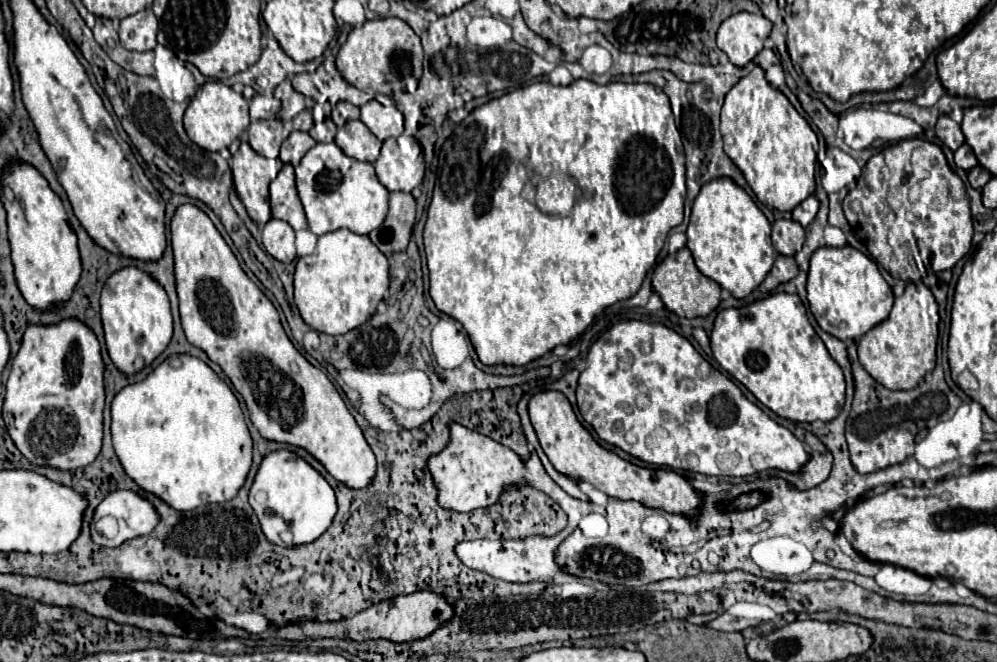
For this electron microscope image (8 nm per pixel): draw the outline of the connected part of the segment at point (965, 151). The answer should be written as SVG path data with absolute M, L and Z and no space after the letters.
M960 145L958 147L958 151L954 153L954 163L960 167L960 169L964 169L964 171L970 171L972 167L976 167L978 165L978 159L976 159L976 155L974 155L974 151L970 149L970 145Z

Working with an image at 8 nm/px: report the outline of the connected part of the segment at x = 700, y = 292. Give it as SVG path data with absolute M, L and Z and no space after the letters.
M682 247L674 255L668 255L666 259L662 259L662 263L658 263L658 267L654 269L654 275L652 275L652 287L672 313L686 317L686 319L704 317L720 305L722 287L698 271L688 247Z

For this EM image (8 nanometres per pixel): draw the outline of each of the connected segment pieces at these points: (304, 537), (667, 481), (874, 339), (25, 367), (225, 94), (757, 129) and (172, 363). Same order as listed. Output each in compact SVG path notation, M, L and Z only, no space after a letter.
M272 451L264 455L248 493L248 501L260 519L268 541L282 547L296 547L316 541L336 515L336 495L328 481L294 451Z
M540 391L532 395L528 403L528 413L530 413L530 421L534 425L534 431L538 435L538 441L544 453L548 455L548 459L560 473L572 479L584 479L592 483L598 491L616 499L634 499L648 507L658 507L670 513L684 513L684 515L700 513L698 491L686 481L684 475L672 469L638 467L630 461L620 459L616 453L604 449L598 441L594 441L590 431L578 421L564 393Z
M910 283L904 291L902 297L896 297L894 307L888 315L888 319L884 319L884 323L878 323L872 331L864 333L862 339L858 341L858 359L862 363L862 367L886 389L914 389L918 385L918 381L934 369L936 365L936 341L938 341L938 305L934 301L932 291L924 285L924 283Z
M76 317L62 319L56 325L28 323L28 331L24 331L20 351L12 363L2 409L6 429L22 455L32 465L48 465L64 471L74 471L90 465L102 447L102 411L104 363L94 331Z
M206 81L198 89L198 93L194 95L184 113L184 129L188 137L206 151L222 151L232 141L240 139L248 125L250 125L248 101L242 97L242 93L236 93L232 87L220 81Z
M754 67L726 95L720 113L724 153L740 167L756 197L778 211L792 211L814 193L818 137L792 107L788 97L772 87L762 67Z
M170 355L142 381L116 393L112 399L112 441L126 475L176 511L234 499L252 465L252 437L238 399L204 361L192 355Z

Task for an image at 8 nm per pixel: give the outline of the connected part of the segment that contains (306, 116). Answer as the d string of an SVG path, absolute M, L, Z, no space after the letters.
M304 109L304 111L300 111L300 113L292 119L292 123L294 123L294 129L310 131L310 127L312 127L312 113L310 113L308 109Z

